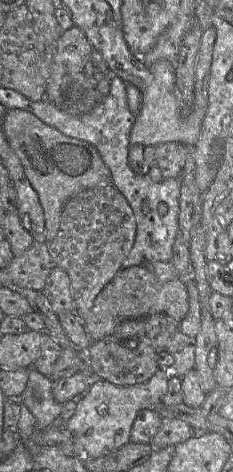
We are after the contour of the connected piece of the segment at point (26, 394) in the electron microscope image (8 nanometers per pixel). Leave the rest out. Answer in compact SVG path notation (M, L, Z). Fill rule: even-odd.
M30 368L25 390L19 397L19 401L34 416L41 430L51 424L66 428L67 422L75 413L77 403L84 395L79 394L66 404L60 404L53 397L53 383L49 377Z

